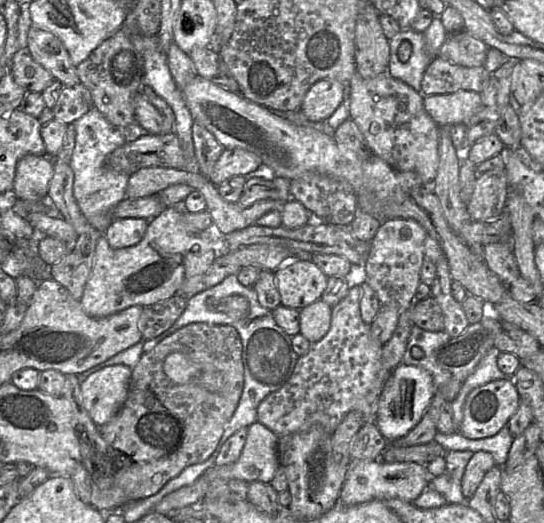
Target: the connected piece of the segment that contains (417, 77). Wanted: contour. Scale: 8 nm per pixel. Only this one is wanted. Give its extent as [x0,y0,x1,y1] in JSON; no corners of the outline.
[387,28,433,92]

